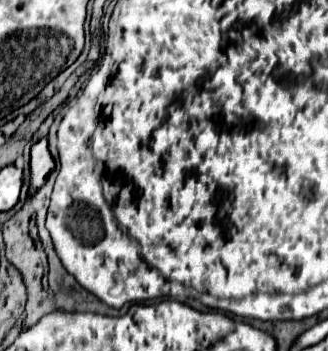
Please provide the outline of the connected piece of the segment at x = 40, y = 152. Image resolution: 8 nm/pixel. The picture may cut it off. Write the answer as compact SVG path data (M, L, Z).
M41 139L31 149L31 179L29 179L29 195L35 195L47 181L49 173L55 169L53 157L47 149L47 139Z

